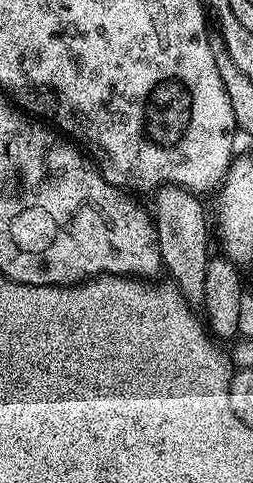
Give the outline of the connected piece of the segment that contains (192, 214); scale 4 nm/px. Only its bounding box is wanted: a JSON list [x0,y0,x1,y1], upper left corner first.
[155,186,209,306]

